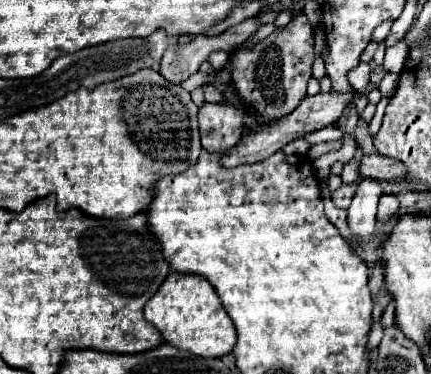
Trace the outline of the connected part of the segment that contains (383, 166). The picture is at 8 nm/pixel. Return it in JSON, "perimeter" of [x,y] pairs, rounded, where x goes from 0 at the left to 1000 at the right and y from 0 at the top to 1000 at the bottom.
{"perimeter":[[[861,412],[838,422],[838,465],[870,481],[921,489],[942,468],[942,449],[923,428],[884,412]]]}

